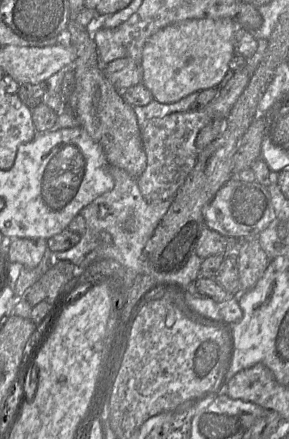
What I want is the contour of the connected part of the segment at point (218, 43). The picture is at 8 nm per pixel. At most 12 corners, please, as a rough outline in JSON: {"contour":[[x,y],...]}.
{"contour":[[231,18],[152,35],[142,83],[170,104],[220,86],[235,54]]}

